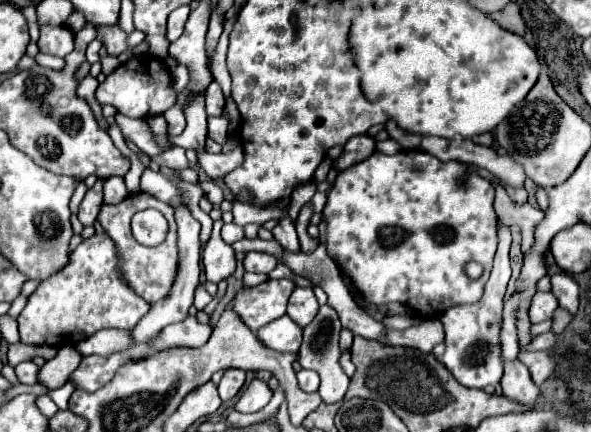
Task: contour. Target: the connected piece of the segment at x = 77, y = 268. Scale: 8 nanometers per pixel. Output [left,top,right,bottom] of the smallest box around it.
[18,233,150,346]

